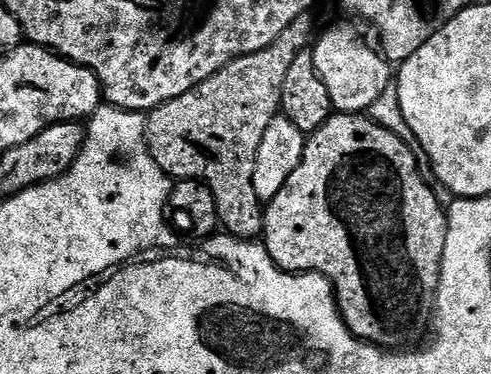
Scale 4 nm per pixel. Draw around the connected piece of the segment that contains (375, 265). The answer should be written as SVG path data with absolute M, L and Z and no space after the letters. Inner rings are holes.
M335 113L327 123L306 140L306 148L302 154L302 163L288 177L288 181L276 193L272 202L265 204L262 221L262 235L266 252L270 259L283 271L295 273L313 273L322 275L334 287L338 300L338 311L348 329L356 338L366 343L374 343L383 349L406 349L417 344L422 330L427 330L434 310L434 297L438 294L440 281L440 265L444 257L444 241L446 240L447 208L440 205L434 196L435 188L426 184L427 176L418 167L418 155L411 144L406 143L387 127L382 127L366 113Z

